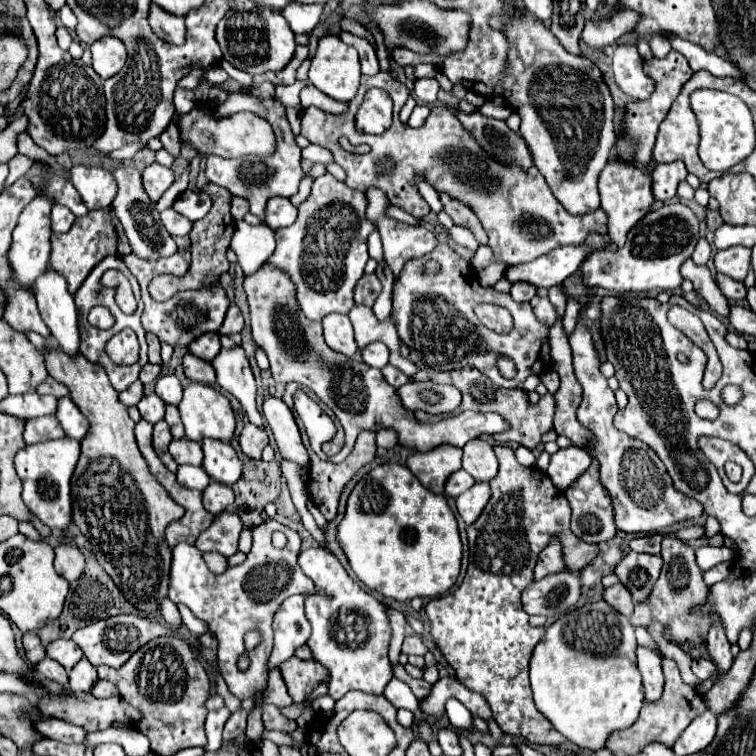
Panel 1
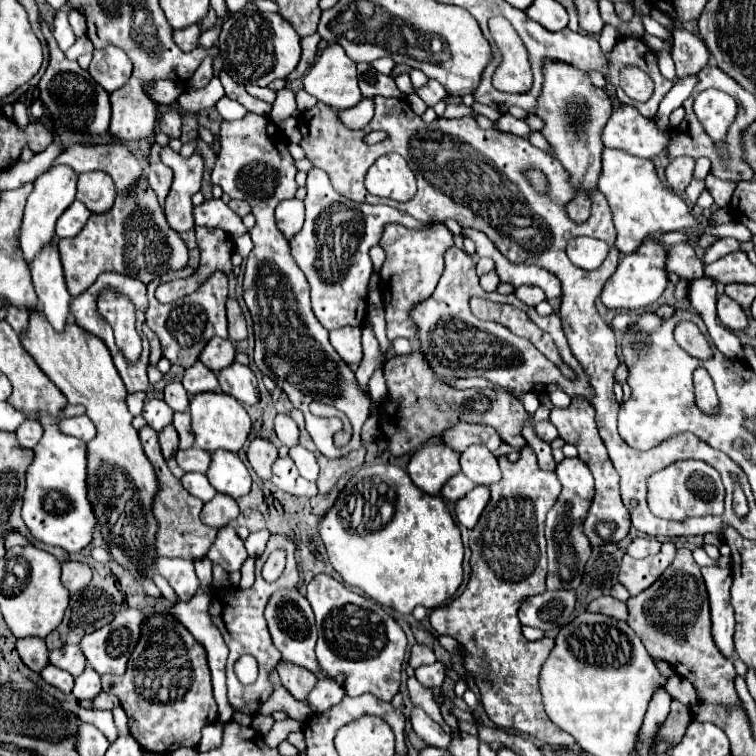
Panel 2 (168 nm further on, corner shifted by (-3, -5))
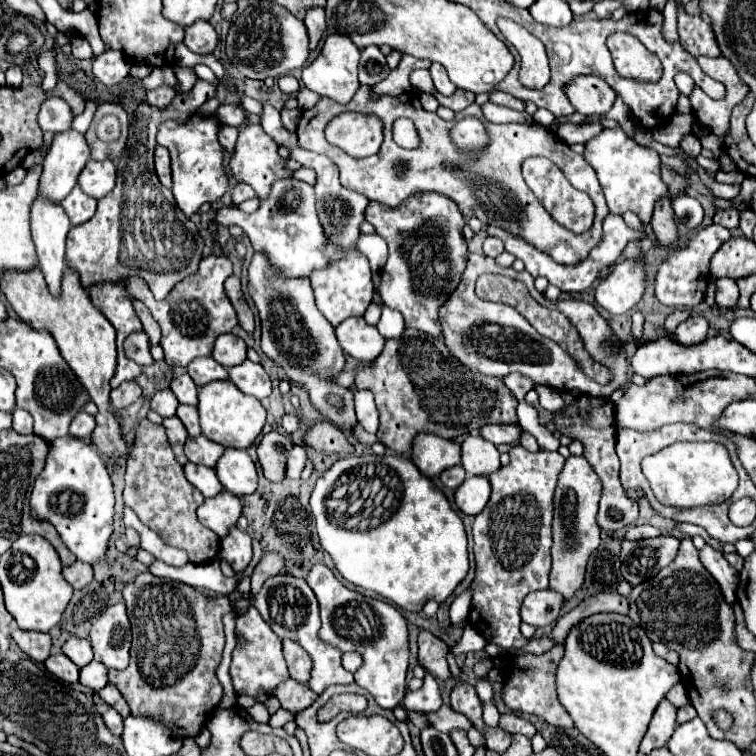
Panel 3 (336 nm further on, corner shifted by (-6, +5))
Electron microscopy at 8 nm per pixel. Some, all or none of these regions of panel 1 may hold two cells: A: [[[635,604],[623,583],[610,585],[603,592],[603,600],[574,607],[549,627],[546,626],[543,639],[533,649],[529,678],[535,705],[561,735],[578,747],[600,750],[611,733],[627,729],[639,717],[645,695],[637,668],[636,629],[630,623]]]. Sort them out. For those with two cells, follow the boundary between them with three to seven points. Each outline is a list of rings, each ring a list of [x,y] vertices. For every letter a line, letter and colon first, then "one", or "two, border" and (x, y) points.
A: two, border (603, 600), (616, 609), (629, 618)

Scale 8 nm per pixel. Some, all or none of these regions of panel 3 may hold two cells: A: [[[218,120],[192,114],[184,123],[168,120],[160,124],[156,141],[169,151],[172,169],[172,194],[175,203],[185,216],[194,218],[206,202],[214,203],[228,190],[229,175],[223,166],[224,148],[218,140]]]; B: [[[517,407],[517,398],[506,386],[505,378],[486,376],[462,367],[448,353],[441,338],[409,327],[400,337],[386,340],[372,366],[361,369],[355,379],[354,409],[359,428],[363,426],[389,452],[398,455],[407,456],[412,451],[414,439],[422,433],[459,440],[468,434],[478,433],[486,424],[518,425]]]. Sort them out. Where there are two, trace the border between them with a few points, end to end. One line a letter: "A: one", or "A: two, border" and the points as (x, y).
A: one
B: two, border (355, 390), (367, 389), (373, 395), (379, 421), (374, 437)

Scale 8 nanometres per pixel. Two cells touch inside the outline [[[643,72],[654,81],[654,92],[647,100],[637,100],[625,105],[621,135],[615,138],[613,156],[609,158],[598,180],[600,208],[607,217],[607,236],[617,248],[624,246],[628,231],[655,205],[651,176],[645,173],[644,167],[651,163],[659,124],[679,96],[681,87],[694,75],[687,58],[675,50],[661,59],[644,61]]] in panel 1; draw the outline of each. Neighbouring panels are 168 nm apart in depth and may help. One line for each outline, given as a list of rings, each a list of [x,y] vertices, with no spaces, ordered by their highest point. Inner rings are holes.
[[[671,50],[666,57],[661,59],[651,58],[644,61],[643,72],[654,81],[654,92],[647,100],[637,100],[625,105],[621,135],[615,138],[613,152],[619,162],[638,166],[638,168],[647,167],[651,163],[659,124],[667,116],[673,101],[679,96],[681,87],[694,75],[687,58],[675,50]]]
[[[613,155],[599,176],[598,189],[600,208],[607,217],[607,236],[611,238],[611,242],[617,248],[623,247],[628,231],[639,222],[640,218],[646,216],[647,212],[650,212],[650,208],[655,205],[651,176],[645,173],[644,168],[619,162]]]

